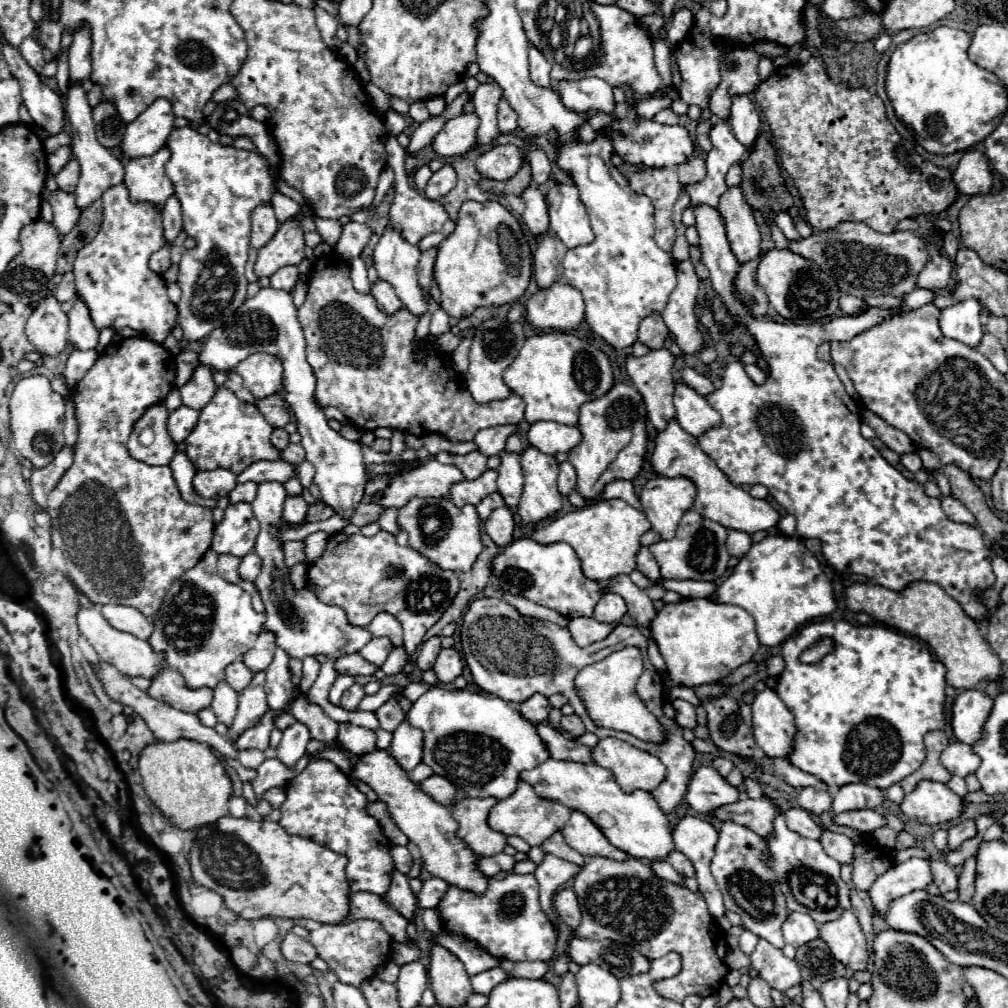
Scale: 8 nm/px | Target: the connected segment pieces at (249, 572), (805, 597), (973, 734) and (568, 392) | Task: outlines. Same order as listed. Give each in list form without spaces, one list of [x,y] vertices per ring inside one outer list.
[[[250,552],[242,558],[242,562],[238,566],[238,574],[242,580],[250,580],[250,582],[256,580],[256,576],[260,574],[260,558],[256,552]]]
[[[774,536],[774,538],[762,538],[760,542],[752,542],[748,554],[744,554],[740,558],[734,572],[720,586],[717,586],[715,582],[696,580],[662,580],[660,586],[664,590],[678,592],[683,598],[710,598],[714,594],[716,602],[744,608],[746,612],[750,612],[754,616],[758,638],[764,646],[780,646],[798,626],[802,626],[814,618],[830,616],[836,610],[836,600],[832,594],[830,580],[822,572],[814,554],[810,550],[806,550],[806,546],[800,540],[796,540],[792,536]]]
[[[976,688],[964,690],[952,704],[952,732],[964,744],[974,744],[980,738],[982,726],[992,710],[994,700]]]
[[[544,332],[528,338],[518,358],[504,372],[504,382],[524,400],[524,420],[528,424],[554,420],[568,426],[578,424],[578,410],[582,404],[604,396],[614,386],[608,356],[578,336],[564,332]]]

